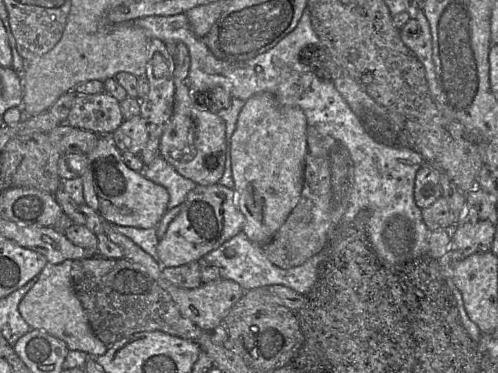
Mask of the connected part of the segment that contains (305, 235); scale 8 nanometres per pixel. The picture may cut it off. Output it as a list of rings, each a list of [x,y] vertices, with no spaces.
[[[307,126],[307,152],[300,199],[274,237],[264,246],[268,260],[281,269],[302,265],[329,244],[345,214],[353,188],[354,167],[347,148]]]

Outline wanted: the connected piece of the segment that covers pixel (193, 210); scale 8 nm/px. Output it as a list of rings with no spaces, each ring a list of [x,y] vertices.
[[[219,183],[197,185],[187,194],[180,213],[169,224],[165,235],[158,242],[160,264],[163,268],[171,268],[199,261],[241,232],[244,224],[245,216],[237,205],[234,189]]]

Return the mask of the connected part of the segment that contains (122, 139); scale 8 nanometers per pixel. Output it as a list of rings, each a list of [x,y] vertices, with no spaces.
[[[141,115],[124,120],[112,134],[112,138],[121,152],[139,155],[150,136],[146,122]]]

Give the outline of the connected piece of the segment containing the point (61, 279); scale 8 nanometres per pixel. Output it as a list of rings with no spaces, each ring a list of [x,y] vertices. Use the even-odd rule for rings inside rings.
[[[72,260],[60,264],[47,263],[34,278],[33,285],[19,304],[19,312],[32,329],[43,330],[64,341],[69,350],[82,351],[90,356],[105,354],[108,347],[93,333],[86,312],[76,296],[71,275]]]

